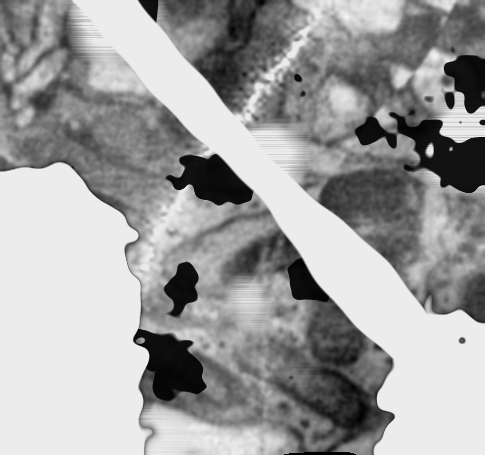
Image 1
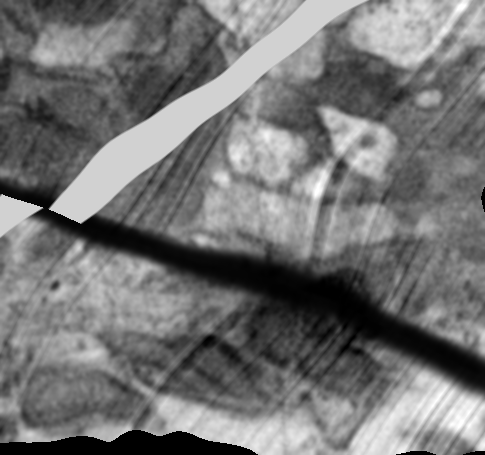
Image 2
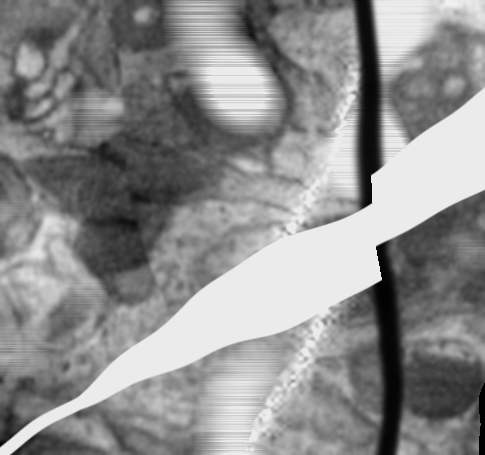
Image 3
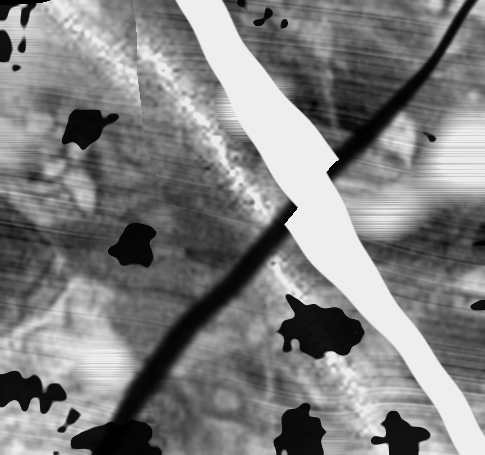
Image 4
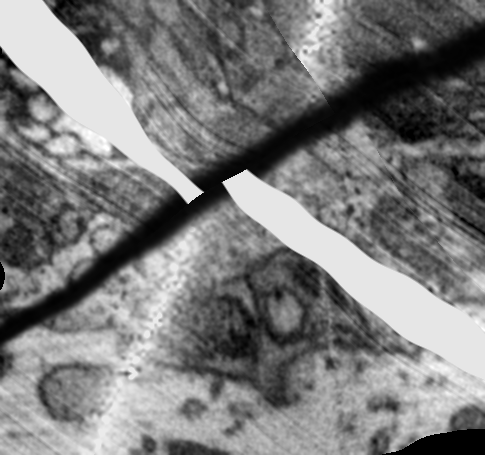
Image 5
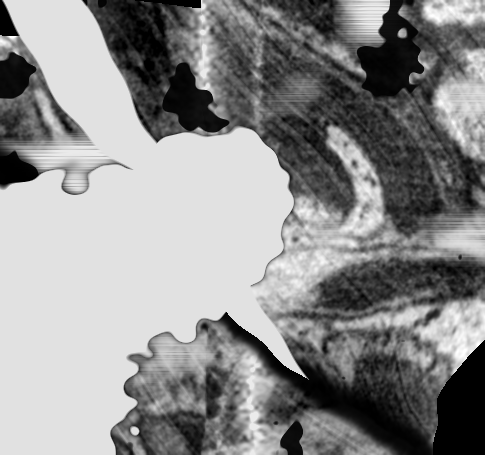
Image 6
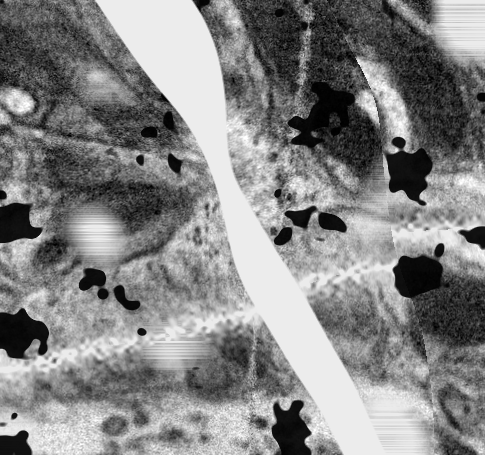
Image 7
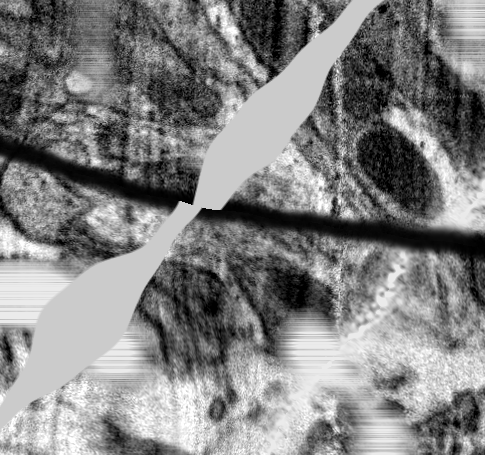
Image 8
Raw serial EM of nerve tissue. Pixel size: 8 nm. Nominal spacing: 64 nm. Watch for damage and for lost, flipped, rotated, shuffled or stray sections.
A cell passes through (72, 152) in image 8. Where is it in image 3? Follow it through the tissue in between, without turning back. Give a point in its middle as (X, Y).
(67, 262)

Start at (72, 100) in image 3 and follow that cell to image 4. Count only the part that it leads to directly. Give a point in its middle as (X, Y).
(40, 187)

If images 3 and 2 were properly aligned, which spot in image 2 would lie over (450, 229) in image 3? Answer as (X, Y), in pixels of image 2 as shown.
(432, 175)

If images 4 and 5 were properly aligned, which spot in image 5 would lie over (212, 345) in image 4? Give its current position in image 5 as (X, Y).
(265, 255)

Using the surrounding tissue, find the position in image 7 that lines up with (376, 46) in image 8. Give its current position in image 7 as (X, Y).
(339, 0)

